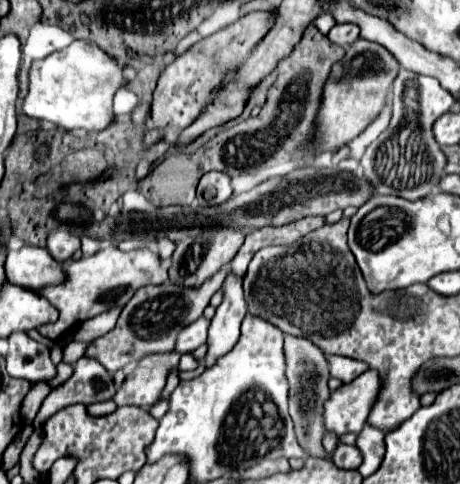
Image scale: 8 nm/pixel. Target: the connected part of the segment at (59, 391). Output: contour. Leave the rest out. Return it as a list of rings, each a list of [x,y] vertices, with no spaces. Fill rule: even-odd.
[[[80,358],[74,362],[74,374],[54,388],[46,400],[42,402],[36,418],[34,418],[34,428],[42,430],[44,422],[54,416],[58,410],[70,406],[70,404],[94,404],[94,402],[104,402],[110,400],[112,394],[116,392],[116,386],[112,382],[112,374],[100,366],[96,360]]]

